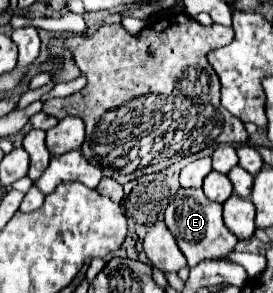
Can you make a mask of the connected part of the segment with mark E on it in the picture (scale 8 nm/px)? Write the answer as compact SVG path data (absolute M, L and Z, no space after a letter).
M179 188L177 194L169 198L169 206L165 210L165 224L175 236L181 252L185 254L189 268L197 266L201 260L207 258L227 256L237 244L237 238L223 222L223 206L219 202L211 202L201 188Z

